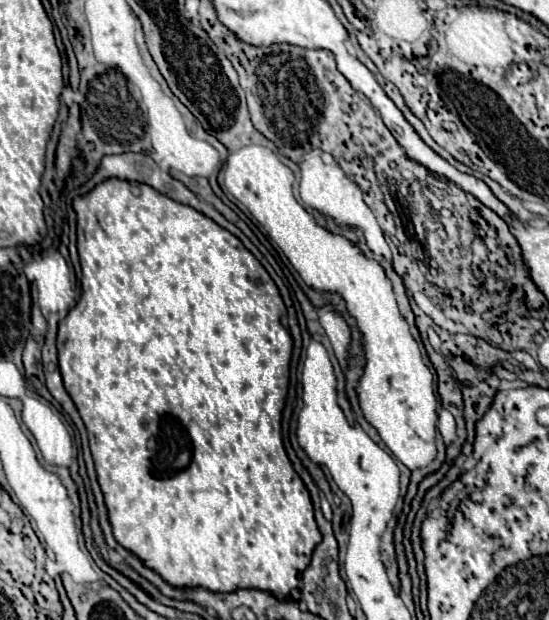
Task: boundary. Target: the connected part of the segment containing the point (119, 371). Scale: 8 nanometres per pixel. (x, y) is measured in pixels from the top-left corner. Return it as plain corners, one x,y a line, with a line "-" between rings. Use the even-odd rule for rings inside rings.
109,179
97,185
89,195
75,199
73,209
77,213
77,249
83,269
81,299
67,313
67,317
59,321
57,333
63,385
87,427
95,473
105,497
113,537
121,547
137,555
145,567
153,569
173,587
205,587
213,593
259,589
271,591
275,599
287,599
289,593
297,589
301,573
309,565
315,545
321,541
321,533
313,517
309,493
291,467
281,441
281,411
289,387
289,361
293,349
291,333
281,323
281,317
285,317
285,305
273,279
235,235
193,207
163,197
147,185
139,185
137,189
139,193
135,195
129,181
-
149,437
159,439
159,449
155,451
159,455
155,457
155,475
151,473
153,451
147,449

